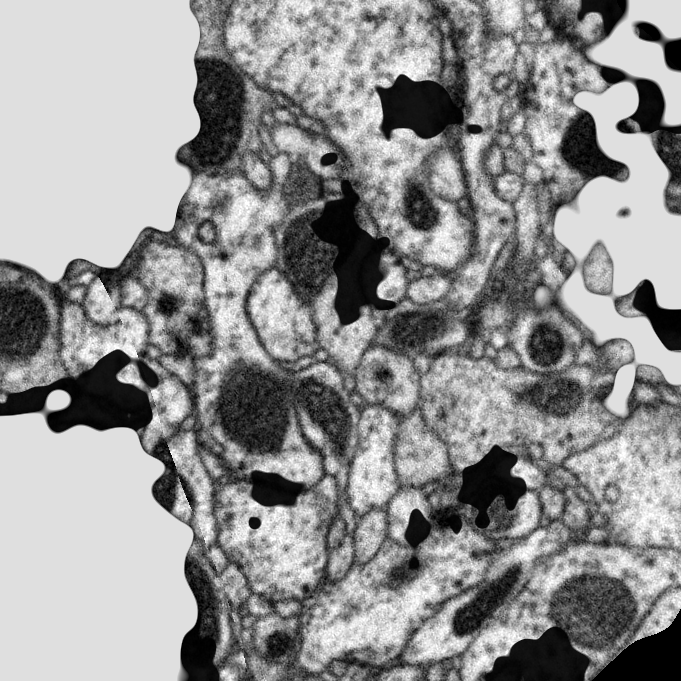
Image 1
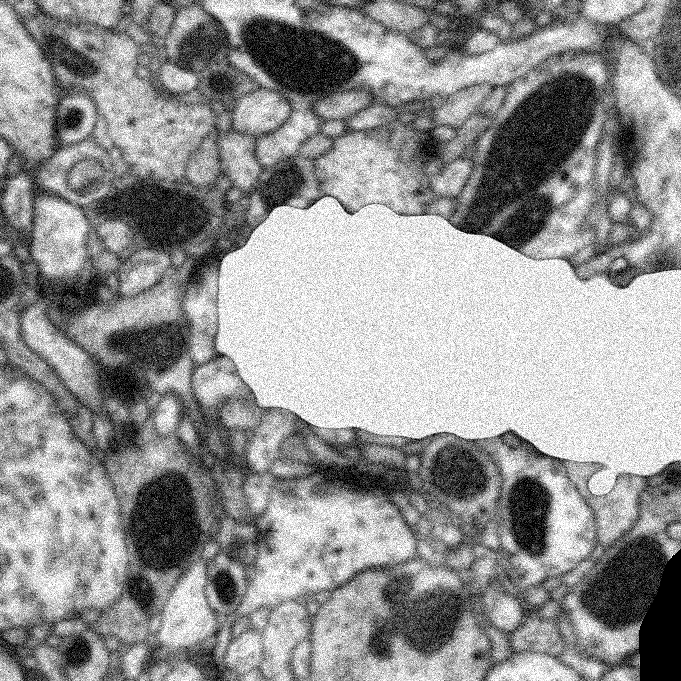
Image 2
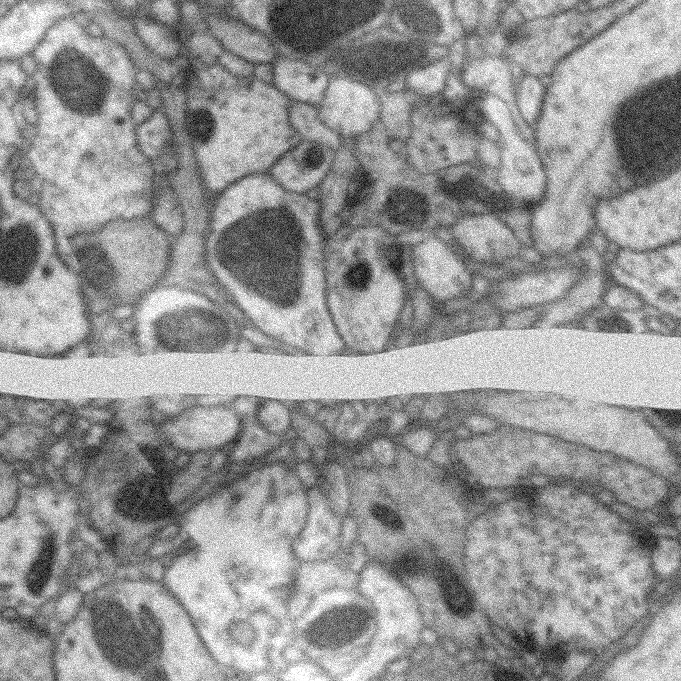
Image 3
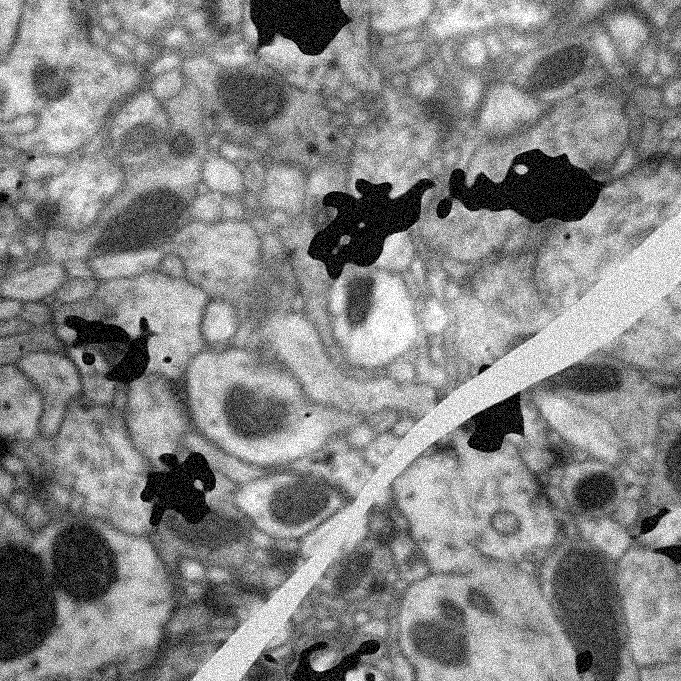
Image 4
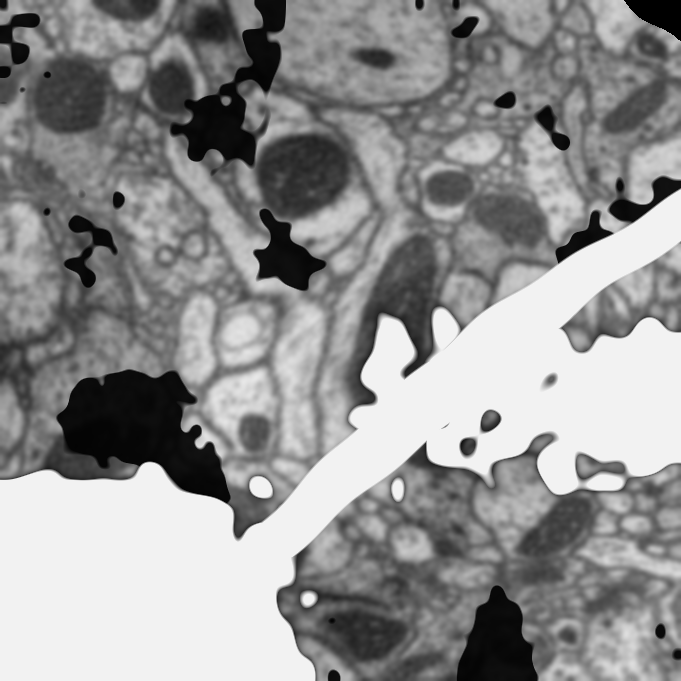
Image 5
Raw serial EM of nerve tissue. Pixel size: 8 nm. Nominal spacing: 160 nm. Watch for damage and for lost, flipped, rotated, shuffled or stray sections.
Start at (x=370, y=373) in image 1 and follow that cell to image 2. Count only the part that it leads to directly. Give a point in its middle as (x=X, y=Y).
(x=202, y=169)

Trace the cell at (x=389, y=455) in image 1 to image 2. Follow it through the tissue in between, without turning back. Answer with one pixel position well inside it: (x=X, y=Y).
(x=275, y=146)

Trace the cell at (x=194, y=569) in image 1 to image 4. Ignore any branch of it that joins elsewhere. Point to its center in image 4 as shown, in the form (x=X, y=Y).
(x=98, y=461)

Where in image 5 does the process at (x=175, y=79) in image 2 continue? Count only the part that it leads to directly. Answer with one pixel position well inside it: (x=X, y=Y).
(x=412, y=547)

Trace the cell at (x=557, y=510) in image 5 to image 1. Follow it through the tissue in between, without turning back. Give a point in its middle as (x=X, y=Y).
(x=278, y=537)

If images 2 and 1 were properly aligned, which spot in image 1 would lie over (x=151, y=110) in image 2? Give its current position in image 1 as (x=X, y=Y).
(x=494, y=417)

